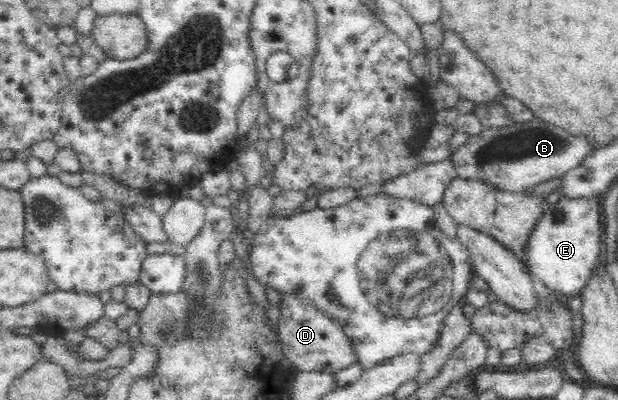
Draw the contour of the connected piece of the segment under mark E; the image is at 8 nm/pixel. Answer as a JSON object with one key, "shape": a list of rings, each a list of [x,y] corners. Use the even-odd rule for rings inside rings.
{"shape":[[[560,198],[542,210],[529,234],[525,270],[545,291],[563,298],[578,295],[599,262],[601,222],[596,198]]]}

